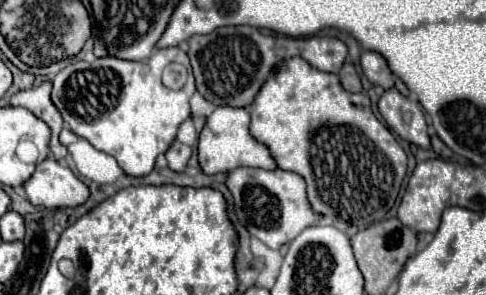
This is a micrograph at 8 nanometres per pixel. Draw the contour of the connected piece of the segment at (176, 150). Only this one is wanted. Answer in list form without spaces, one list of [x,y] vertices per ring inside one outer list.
[[[175,140],[169,150],[165,152],[165,158],[169,162],[169,168],[175,170],[175,172],[183,172],[185,166],[187,166],[187,160],[191,156],[191,146],[185,146],[181,144],[179,140]]]

